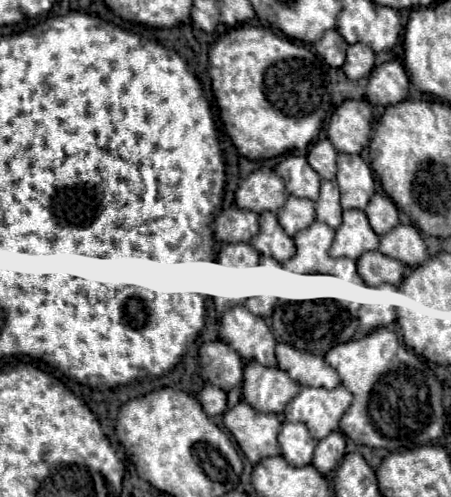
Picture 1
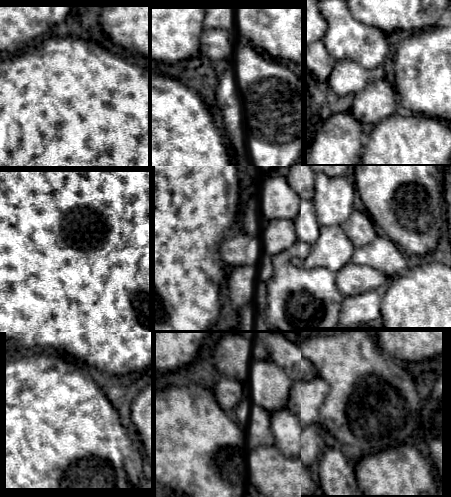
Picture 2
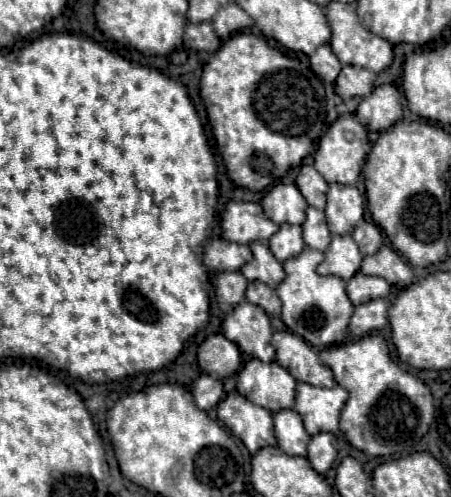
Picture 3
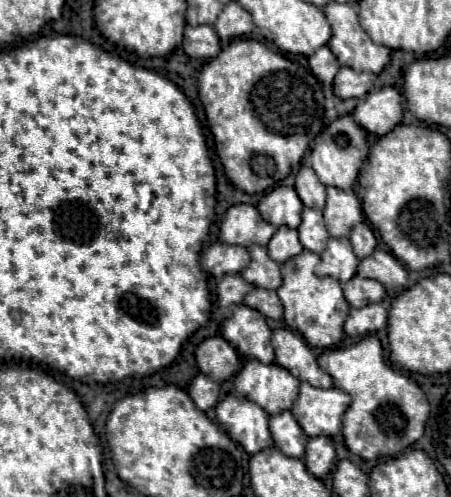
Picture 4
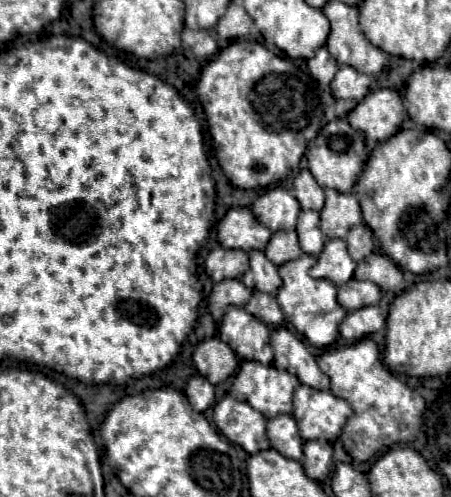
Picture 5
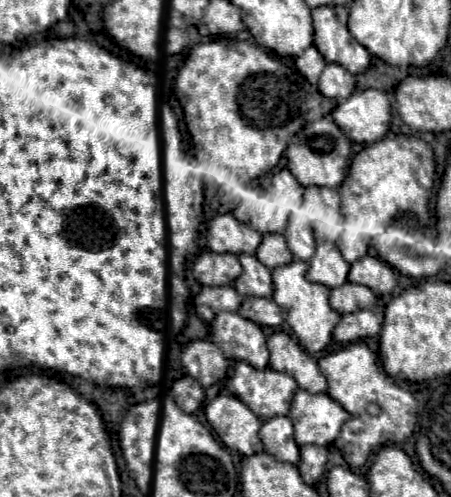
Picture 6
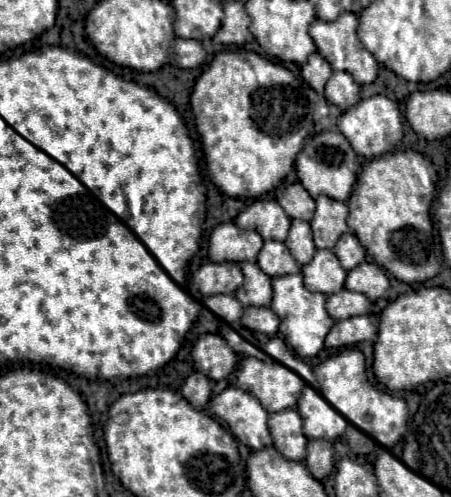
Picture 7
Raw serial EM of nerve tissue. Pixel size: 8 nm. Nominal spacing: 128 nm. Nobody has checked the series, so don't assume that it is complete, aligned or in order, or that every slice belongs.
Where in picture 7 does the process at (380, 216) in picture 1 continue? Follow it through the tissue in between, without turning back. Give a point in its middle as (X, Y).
(350, 252)

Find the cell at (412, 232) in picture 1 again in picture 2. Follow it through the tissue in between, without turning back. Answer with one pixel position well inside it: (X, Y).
(384, 256)

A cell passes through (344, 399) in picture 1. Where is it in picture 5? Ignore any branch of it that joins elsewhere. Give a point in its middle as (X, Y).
(320, 416)

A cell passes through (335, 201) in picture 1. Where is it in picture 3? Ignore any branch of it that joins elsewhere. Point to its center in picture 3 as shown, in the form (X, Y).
(316, 236)

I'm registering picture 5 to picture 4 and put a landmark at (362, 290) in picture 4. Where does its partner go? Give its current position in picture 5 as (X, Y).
(362, 290)

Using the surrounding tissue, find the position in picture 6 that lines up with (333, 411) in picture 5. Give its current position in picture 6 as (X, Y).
(331, 412)

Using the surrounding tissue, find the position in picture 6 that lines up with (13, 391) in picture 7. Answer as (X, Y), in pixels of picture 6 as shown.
(22, 400)

